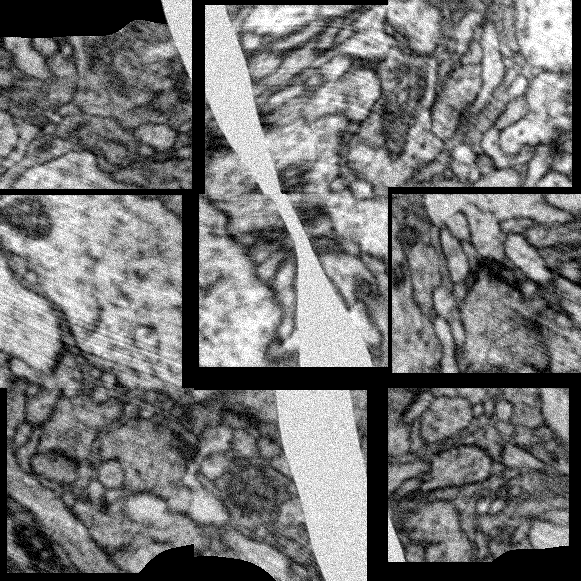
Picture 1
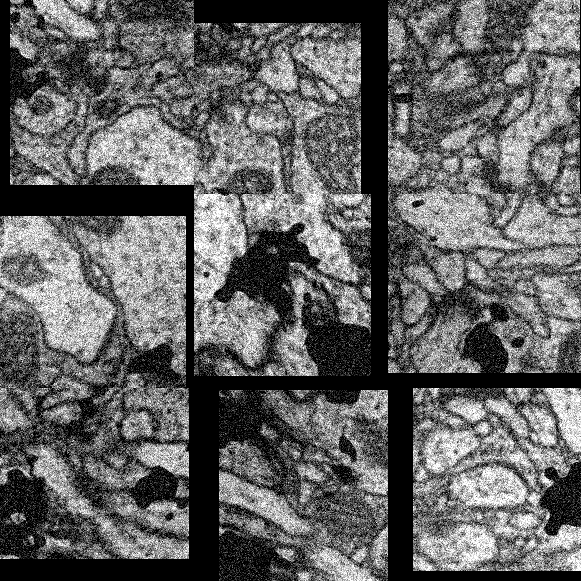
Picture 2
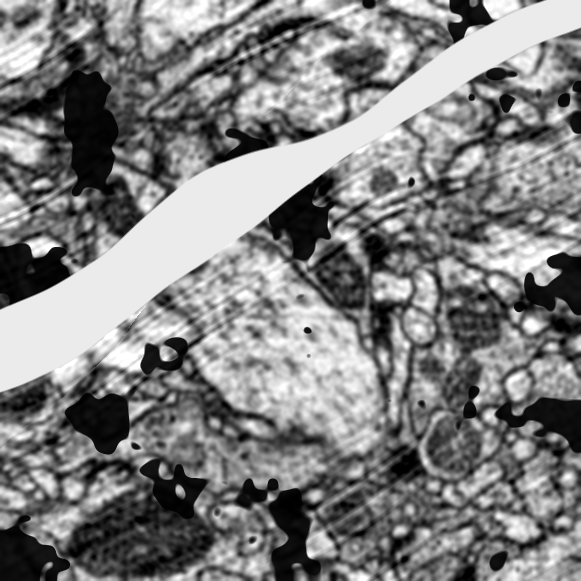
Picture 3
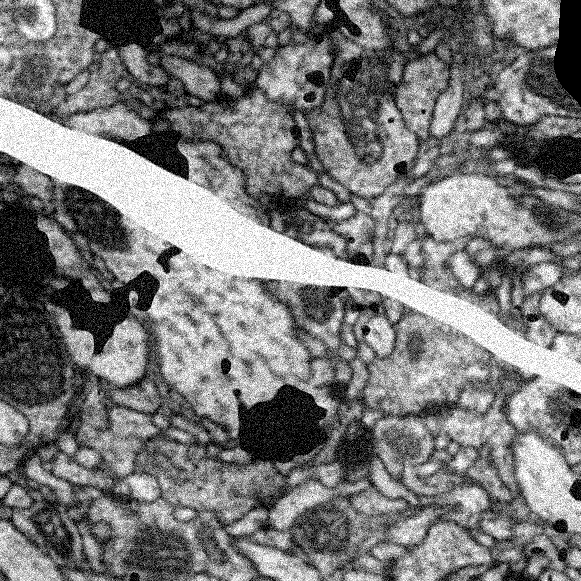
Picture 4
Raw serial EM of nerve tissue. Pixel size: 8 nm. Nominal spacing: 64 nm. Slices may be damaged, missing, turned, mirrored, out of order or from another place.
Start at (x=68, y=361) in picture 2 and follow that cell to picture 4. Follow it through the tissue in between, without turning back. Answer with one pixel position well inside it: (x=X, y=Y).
(x=144, y=398)

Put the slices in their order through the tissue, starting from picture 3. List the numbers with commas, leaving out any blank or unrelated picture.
3, 4, 1, 2

